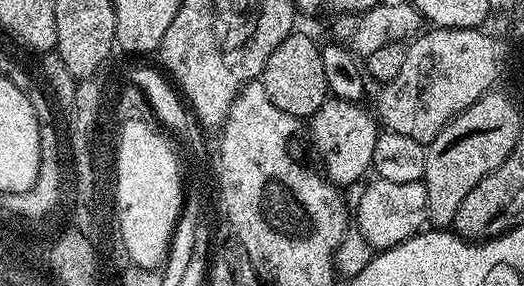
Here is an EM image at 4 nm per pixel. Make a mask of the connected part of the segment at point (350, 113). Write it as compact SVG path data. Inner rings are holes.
M328 98L320 110L309 117L308 132L314 135L314 148L322 155L321 167L325 175L339 186L354 184L367 171L371 171L380 124L373 115L362 109L361 103L352 100Z

